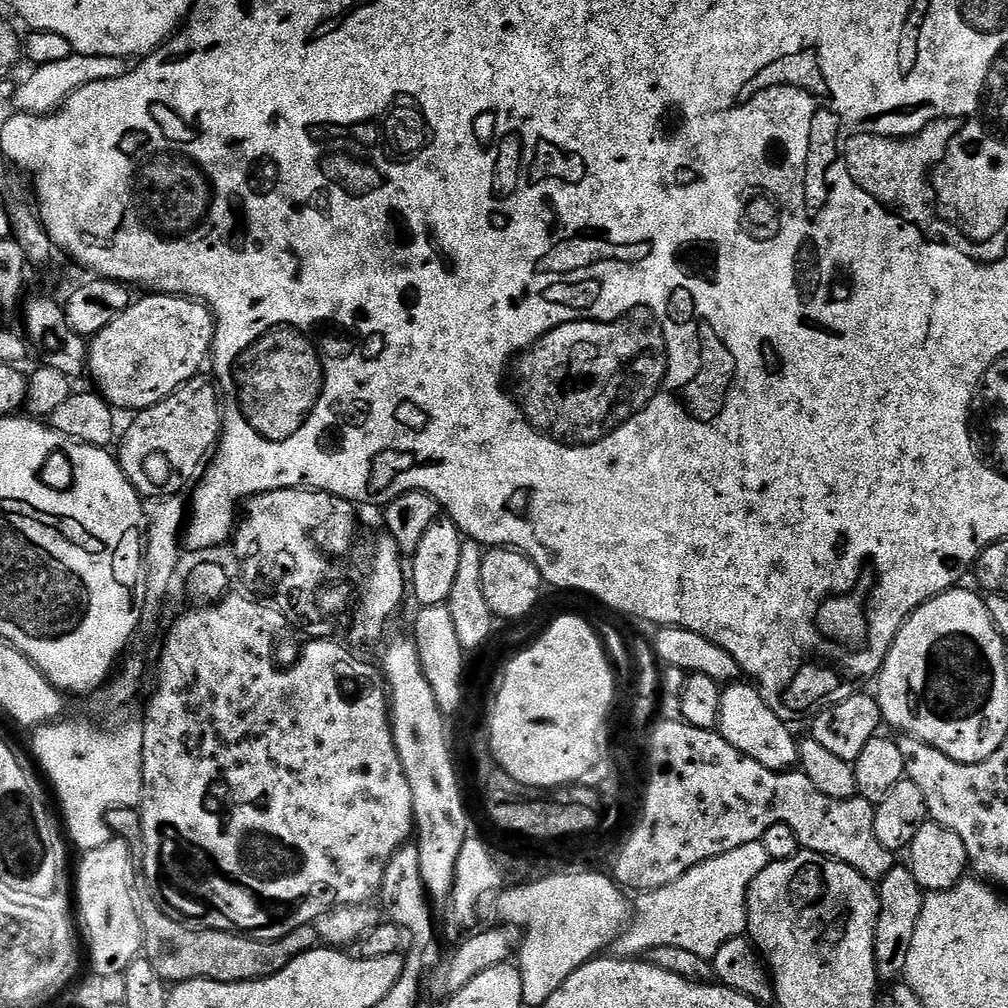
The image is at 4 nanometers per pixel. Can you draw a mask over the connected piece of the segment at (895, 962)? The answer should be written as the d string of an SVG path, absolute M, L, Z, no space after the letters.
M894 866L878 882L880 913L877 920L874 962L876 978L881 985L891 986L901 979L906 970L906 954L910 954L910 942L914 942L914 930L918 930L918 918L922 914L925 893L914 882L914 874L906 866Z

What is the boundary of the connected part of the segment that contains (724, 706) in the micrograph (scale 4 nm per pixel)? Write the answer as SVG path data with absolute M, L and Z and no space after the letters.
M733 682L720 693L720 736L734 750L754 758L763 768L775 772L787 772L797 767L800 758L798 736L791 732L789 725L760 697L760 689L748 682Z

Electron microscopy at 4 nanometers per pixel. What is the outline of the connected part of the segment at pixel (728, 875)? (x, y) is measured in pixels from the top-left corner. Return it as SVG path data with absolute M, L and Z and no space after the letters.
M755 840L746 842L746 846L738 846L738 850L730 850L730 854L718 854L718 858L710 858L682 874L674 882L652 892L639 893L634 900L634 911L620 937L614 941L611 951L620 958L640 958L658 946L679 946L682 950L691 950L702 958L711 960L730 942L730 938L738 938L748 931L747 894L748 887L754 882L762 870L770 863L763 842Z

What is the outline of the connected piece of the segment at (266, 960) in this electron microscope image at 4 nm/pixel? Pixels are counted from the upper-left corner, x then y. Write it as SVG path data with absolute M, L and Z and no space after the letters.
M159 899L139 901L140 917L144 927L143 955L158 970L169 985L185 984L188 980L213 980L223 984L237 984L247 980L265 980L278 974L311 948L317 947L318 932L312 924L298 926L277 940L255 940L239 932L223 932L209 928L191 928L166 918Z

